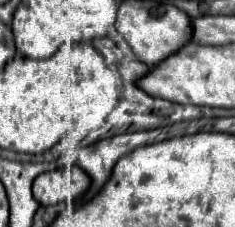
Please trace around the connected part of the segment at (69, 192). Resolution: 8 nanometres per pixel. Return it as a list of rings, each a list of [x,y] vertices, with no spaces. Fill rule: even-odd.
[[[60,167],[34,179],[32,191],[40,205],[58,205],[86,193],[90,177],[80,167]]]

